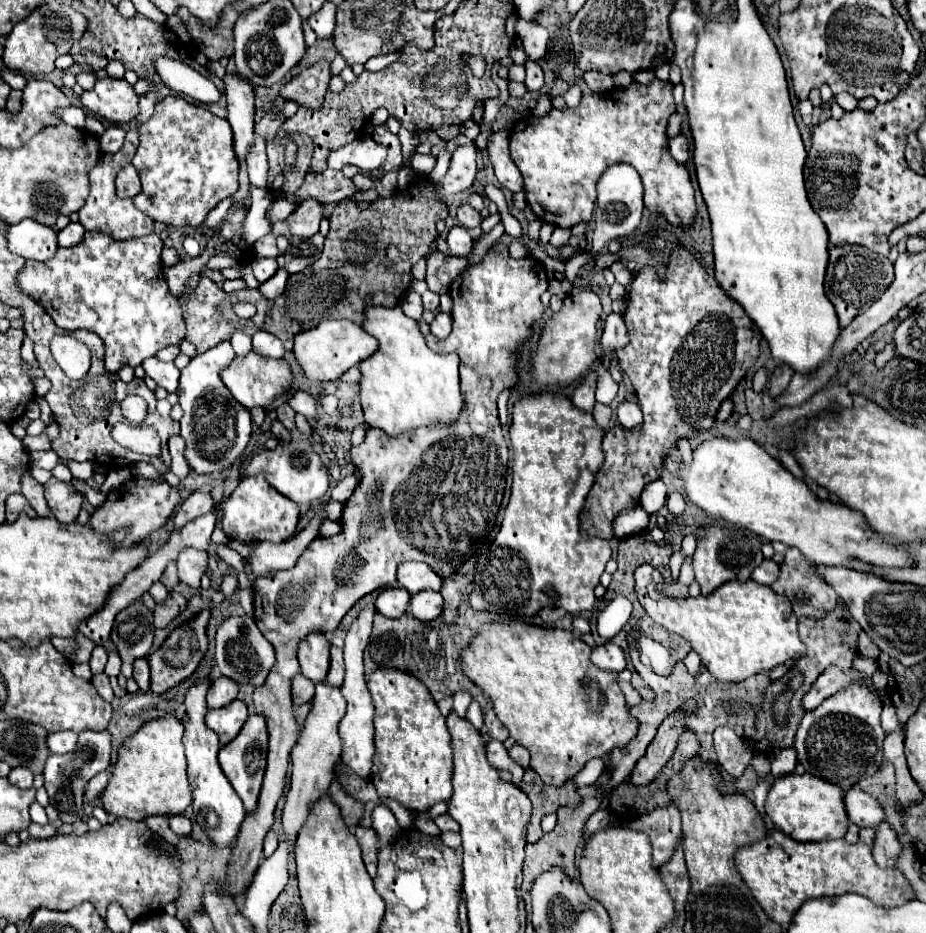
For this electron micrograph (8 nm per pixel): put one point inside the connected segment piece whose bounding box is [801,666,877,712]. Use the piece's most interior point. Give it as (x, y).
(833, 679)

